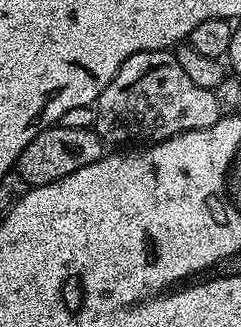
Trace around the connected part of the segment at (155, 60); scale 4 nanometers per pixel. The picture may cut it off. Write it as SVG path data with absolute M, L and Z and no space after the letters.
M172 51L136 52L99 94L93 131L109 146L145 146L211 126L222 117L212 88L195 86Z

